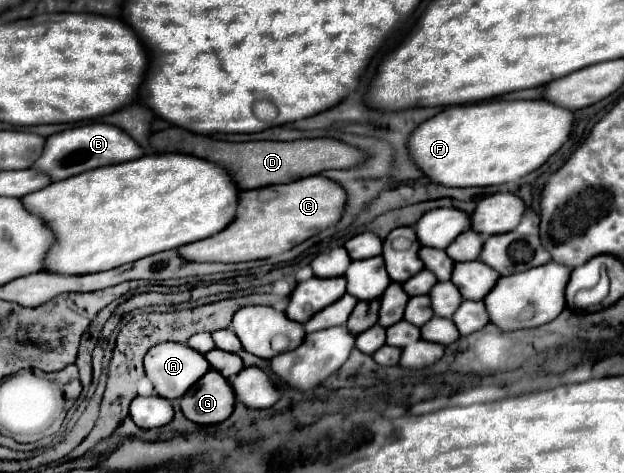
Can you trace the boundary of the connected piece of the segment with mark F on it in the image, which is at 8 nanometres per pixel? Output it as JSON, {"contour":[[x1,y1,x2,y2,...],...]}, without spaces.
{"contour":[[543,100,451,106,415,128,407,148,419,170,441,186,497,186,537,170,569,138,573,112]]}

